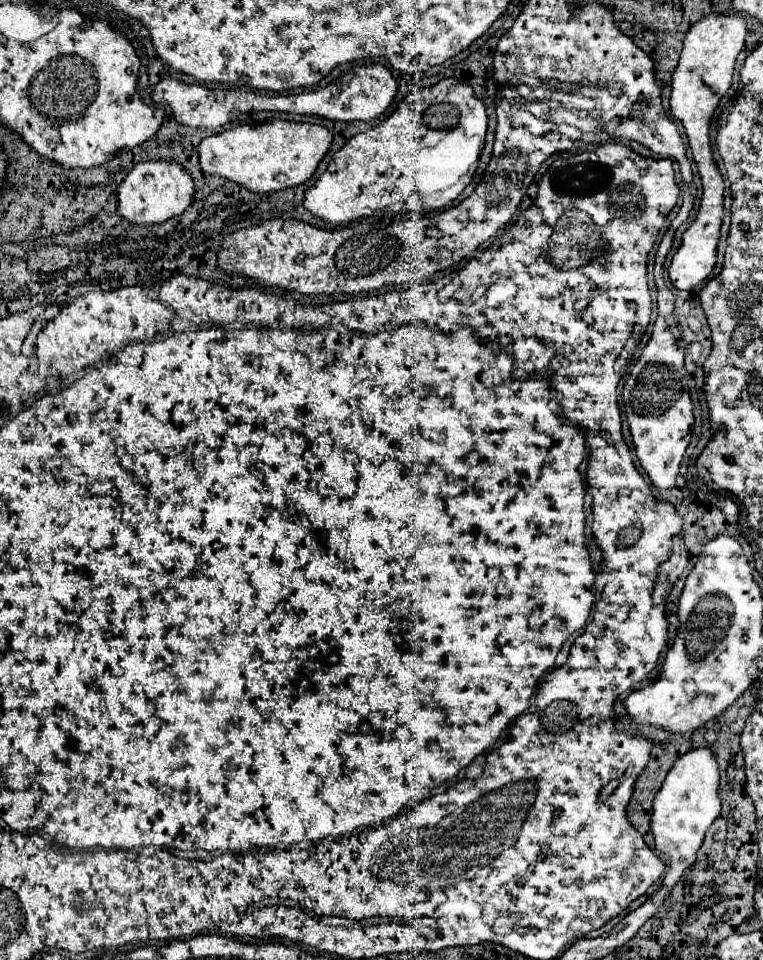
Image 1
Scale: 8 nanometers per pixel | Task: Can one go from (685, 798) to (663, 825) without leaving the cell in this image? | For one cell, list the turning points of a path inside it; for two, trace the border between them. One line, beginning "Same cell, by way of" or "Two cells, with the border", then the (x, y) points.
Same cell, by way of (680, 814)

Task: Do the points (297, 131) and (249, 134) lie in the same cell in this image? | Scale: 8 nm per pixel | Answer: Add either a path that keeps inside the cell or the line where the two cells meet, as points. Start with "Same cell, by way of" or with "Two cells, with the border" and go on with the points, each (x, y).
Same cell, by way of (273, 131)

